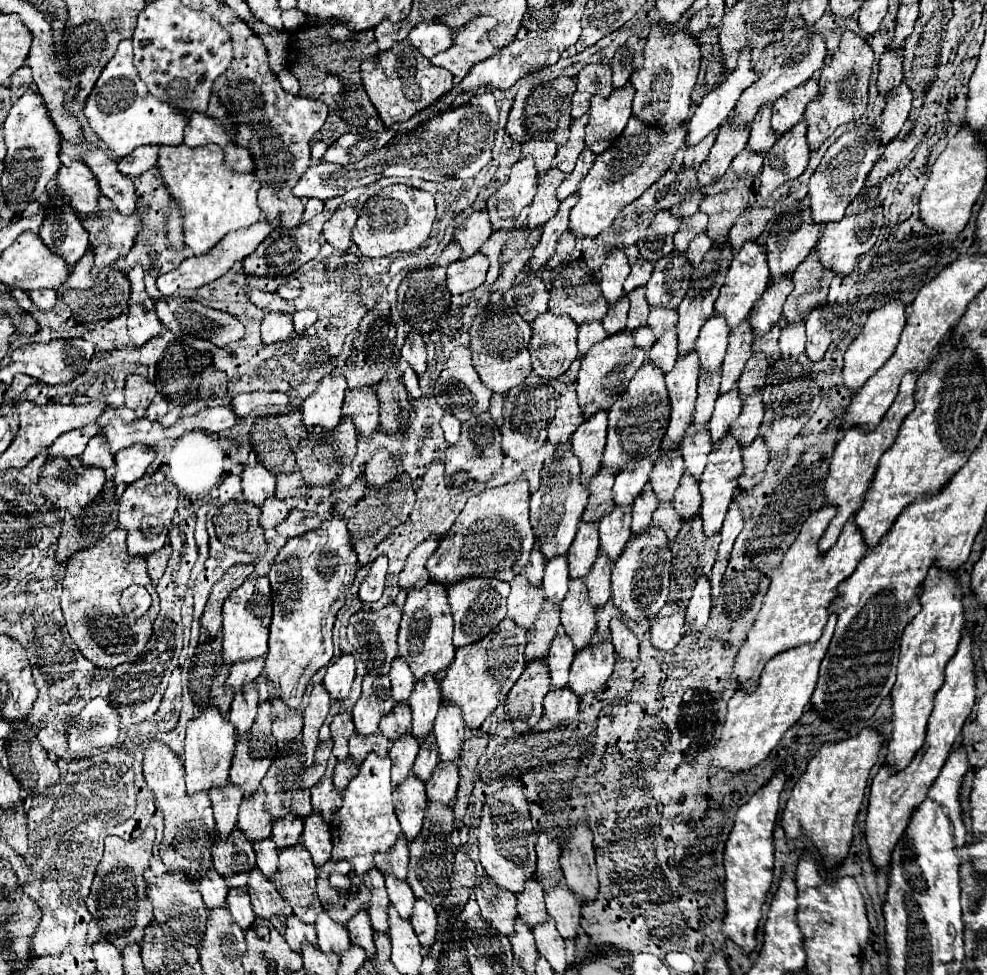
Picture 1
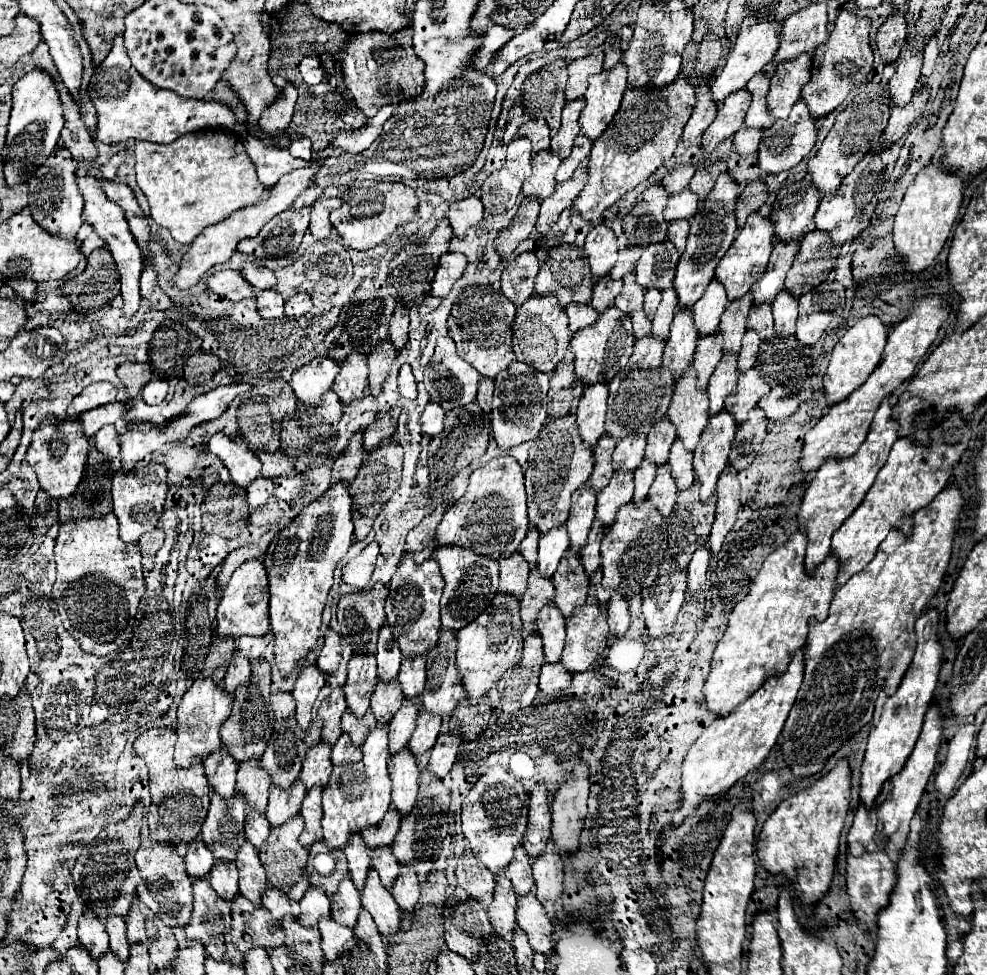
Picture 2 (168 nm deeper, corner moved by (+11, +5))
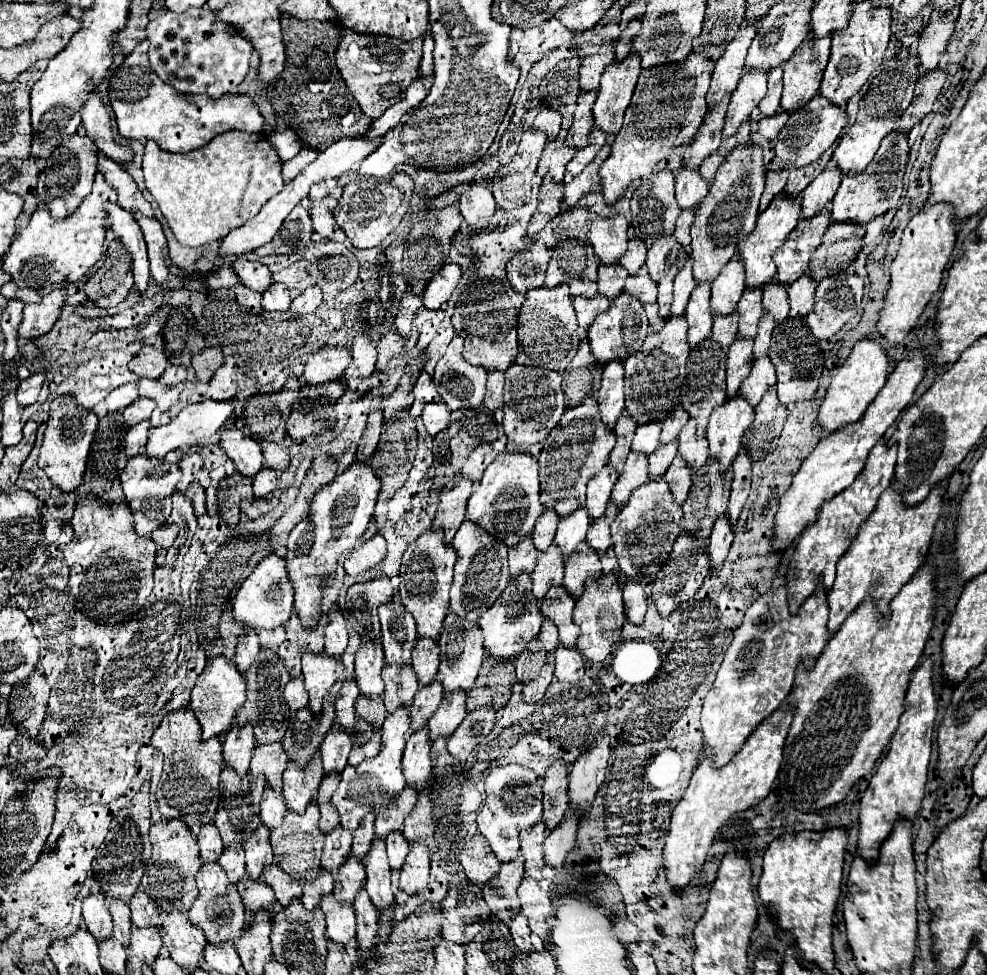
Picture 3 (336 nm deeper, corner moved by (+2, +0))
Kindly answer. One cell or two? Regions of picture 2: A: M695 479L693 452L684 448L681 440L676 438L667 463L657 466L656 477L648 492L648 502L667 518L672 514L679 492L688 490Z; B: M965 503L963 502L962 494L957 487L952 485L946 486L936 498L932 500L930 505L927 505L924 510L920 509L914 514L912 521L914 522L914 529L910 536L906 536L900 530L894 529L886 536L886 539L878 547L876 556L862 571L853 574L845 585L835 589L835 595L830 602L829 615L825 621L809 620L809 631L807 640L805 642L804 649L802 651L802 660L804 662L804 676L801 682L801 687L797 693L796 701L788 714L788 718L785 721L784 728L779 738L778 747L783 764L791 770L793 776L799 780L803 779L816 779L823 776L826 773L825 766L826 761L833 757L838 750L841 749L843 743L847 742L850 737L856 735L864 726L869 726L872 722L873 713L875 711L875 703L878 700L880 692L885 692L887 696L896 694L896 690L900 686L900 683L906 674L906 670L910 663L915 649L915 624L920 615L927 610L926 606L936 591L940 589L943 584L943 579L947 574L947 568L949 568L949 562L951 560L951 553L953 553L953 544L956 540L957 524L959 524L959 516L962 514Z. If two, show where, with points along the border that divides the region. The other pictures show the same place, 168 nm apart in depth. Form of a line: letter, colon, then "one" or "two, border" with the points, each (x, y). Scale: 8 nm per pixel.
A: two, border (667, 462), (674, 484), (679, 491)
B: one

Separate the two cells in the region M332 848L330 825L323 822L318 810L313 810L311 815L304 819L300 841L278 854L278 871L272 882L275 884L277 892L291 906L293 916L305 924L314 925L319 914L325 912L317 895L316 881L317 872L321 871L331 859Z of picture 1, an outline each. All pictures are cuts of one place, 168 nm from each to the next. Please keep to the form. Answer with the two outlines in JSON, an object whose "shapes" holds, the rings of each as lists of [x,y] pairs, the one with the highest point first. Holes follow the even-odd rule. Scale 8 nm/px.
{"shapes":[[[[313,810],[311,815],[304,819],[300,842],[311,856],[315,869],[321,871],[331,859],[333,843],[330,825],[323,822],[318,810]]],[[[300,841],[278,854],[278,871],[272,879],[275,889],[291,906],[293,916],[314,925],[324,907],[316,891],[317,869]]]]}

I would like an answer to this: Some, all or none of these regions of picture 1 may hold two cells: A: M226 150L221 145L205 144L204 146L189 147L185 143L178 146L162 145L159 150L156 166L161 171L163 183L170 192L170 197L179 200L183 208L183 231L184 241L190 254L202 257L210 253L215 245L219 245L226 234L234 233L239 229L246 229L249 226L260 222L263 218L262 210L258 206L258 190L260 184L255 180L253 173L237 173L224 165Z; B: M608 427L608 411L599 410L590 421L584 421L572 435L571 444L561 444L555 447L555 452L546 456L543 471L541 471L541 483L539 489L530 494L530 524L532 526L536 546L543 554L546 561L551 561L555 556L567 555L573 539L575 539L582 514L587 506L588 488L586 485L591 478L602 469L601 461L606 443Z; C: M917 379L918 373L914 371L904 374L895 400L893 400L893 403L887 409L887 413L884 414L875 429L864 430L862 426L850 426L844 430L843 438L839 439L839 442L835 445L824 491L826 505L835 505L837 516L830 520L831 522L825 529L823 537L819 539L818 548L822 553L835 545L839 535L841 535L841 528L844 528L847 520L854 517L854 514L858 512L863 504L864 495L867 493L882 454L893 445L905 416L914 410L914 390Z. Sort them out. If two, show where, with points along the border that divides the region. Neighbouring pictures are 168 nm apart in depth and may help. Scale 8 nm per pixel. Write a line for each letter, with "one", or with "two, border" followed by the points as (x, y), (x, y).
A: one
B: two, border (570, 444), (570, 450), (579, 463), (579, 480), (585, 485)
C: one

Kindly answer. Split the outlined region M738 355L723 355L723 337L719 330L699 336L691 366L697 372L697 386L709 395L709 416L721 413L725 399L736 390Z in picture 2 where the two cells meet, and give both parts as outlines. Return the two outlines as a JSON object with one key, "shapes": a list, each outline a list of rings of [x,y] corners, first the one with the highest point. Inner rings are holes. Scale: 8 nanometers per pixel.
{"shapes":[[[[719,330],[706,336],[699,336],[691,366],[697,372],[697,386],[707,390],[712,373],[716,364],[723,356],[723,337]]],[[[723,355],[716,364],[716,369],[712,373],[707,392],[709,395],[709,416],[721,413],[725,408],[725,399],[736,390],[739,370],[738,355]]]]}

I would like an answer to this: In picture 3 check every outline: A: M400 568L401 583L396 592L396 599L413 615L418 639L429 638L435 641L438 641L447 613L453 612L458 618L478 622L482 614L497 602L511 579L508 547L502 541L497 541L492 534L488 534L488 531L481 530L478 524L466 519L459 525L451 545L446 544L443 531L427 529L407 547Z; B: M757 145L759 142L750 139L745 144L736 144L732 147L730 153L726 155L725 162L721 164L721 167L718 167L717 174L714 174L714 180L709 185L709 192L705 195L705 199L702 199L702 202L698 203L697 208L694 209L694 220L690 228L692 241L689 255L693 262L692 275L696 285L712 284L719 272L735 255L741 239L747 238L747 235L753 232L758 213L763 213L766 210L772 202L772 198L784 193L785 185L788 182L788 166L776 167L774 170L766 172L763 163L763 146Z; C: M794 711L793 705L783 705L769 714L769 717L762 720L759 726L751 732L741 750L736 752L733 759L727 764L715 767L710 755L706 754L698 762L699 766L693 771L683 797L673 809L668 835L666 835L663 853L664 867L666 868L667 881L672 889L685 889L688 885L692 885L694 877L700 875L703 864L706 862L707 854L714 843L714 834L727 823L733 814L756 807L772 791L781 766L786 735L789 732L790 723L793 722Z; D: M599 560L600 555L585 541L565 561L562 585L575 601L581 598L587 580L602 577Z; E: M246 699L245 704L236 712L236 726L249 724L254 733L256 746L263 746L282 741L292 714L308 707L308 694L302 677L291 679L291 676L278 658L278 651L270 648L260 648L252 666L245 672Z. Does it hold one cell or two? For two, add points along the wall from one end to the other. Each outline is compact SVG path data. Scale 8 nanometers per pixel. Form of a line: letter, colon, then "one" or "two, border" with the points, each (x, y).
A: two, border (451, 545), (456, 554), (456, 559), (453, 564), (453, 577), (449, 588), (450, 611)
B: two, border (766, 172), (764, 186), (759, 198), (758, 212)
C: one
D: one
E: two, border (290, 678), (284, 686), (283, 696), (291, 714)

